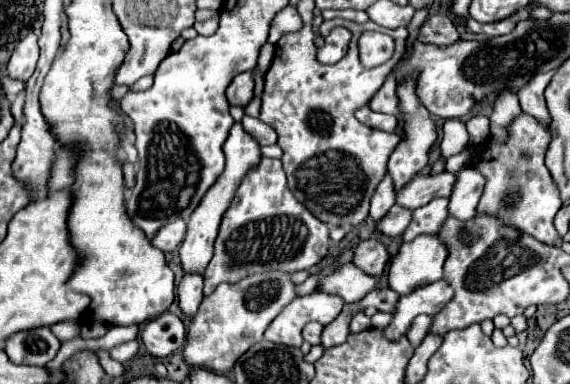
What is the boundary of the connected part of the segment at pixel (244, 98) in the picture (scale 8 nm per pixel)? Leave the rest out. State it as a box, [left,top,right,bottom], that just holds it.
[226,71,254,105]

